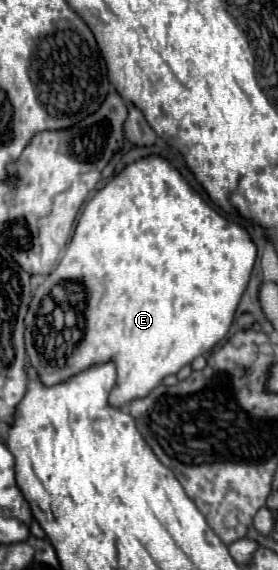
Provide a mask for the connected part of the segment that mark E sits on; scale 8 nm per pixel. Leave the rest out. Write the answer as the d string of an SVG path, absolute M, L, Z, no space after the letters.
M150 154L142 160L136 160L128 164L118 176L114 176L102 190L94 194L94 198L86 204L78 226L74 230L74 236L68 244L66 254L62 256L60 264L56 270L44 280L42 286L34 292L34 298L30 302L28 314L26 314L26 352L28 352L28 362L36 368L40 380L50 386L66 380L66 376L74 376L76 372L82 372L94 364L112 360L118 370L118 380L110 392L110 404L112 406L124 406L130 400L146 396L150 390L154 390L166 376L176 374L182 366L190 364L194 358L210 352L222 338L226 338L234 312L238 308L238 302L248 286L252 268L256 262L256 244L250 236L250 232L224 216L220 216L212 206L208 206L202 196L186 182L186 178L178 172L176 166L172 166L166 158Z

